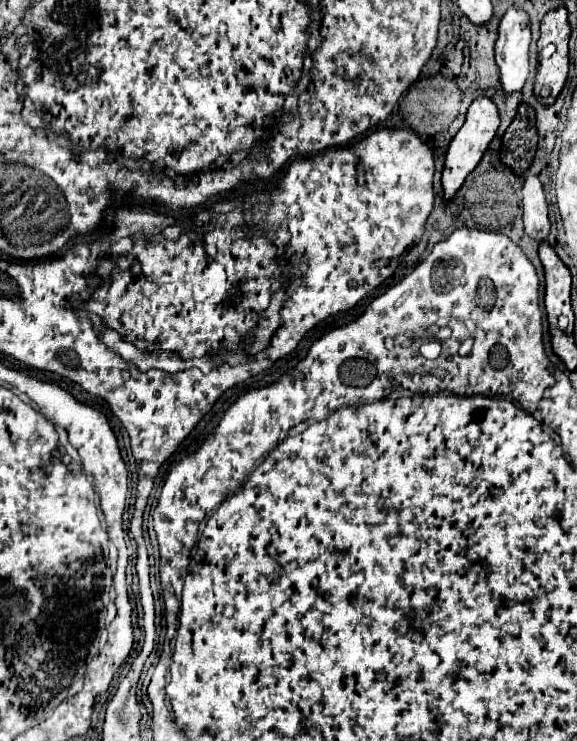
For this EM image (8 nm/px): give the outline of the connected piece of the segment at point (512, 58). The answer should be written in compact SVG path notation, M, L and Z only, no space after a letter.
M511 6L499 24L499 38L495 42L495 60L501 72L505 92L521 90L529 70L529 14L519 6Z

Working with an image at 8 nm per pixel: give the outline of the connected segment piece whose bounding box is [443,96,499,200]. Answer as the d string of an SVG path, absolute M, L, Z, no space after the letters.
M479 96L471 102L469 110L467 110L467 120L461 126L461 130L457 132L457 136L451 140L449 150L447 150L447 158L445 158L445 170L443 170L443 190L445 190L445 198L453 198L455 192L461 188L463 180L467 178L467 174L479 164L483 152L487 150L489 142L493 140L495 132L499 128L499 110L495 106L495 102L489 96Z

